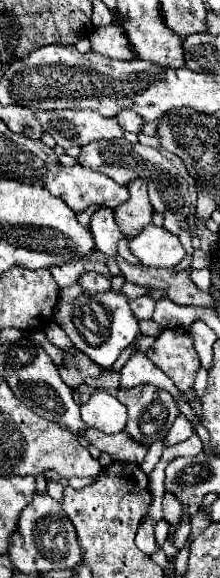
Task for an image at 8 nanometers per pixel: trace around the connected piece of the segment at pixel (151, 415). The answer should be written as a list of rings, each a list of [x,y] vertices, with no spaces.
[[[151,384],[119,390],[117,398],[127,408],[125,432],[143,446],[163,440],[173,420],[179,416],[175,398],[167,390],[155,388]]]

